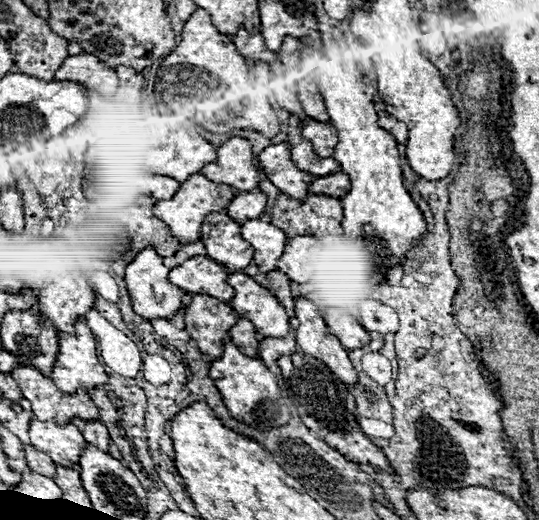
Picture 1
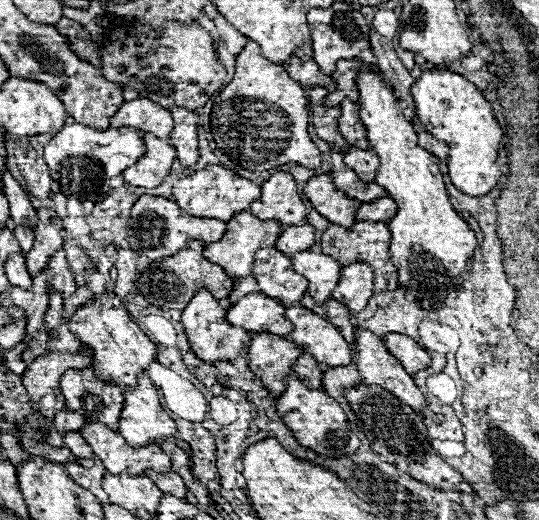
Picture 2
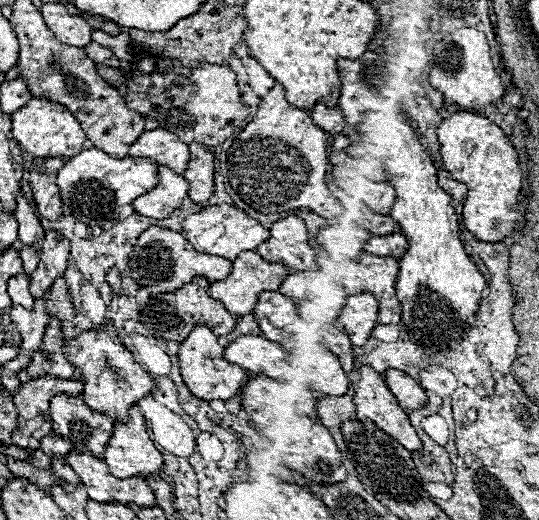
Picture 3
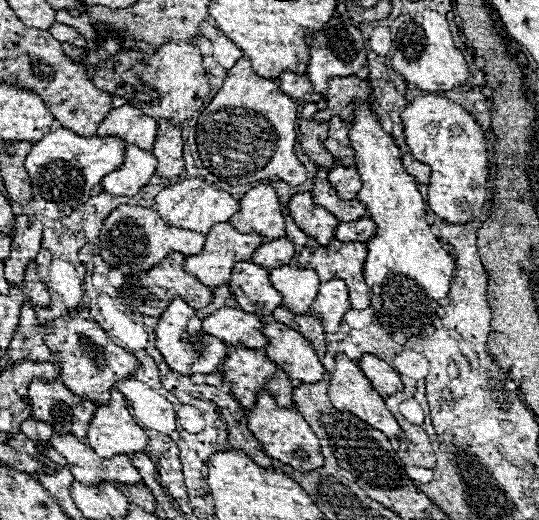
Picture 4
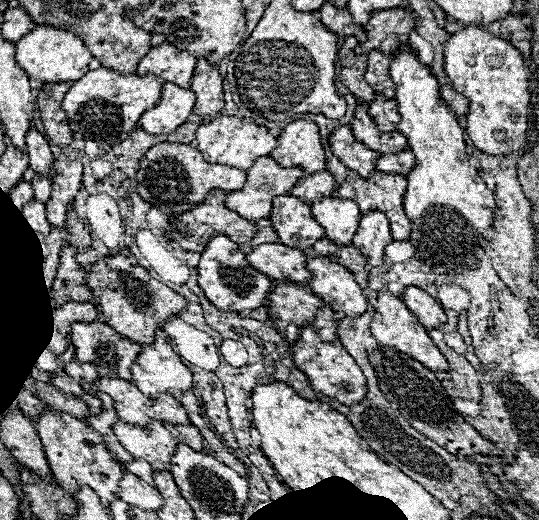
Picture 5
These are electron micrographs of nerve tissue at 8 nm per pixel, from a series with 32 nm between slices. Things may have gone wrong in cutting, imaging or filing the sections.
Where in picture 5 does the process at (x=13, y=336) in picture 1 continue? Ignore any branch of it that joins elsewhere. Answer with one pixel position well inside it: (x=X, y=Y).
(x=112, y=354)

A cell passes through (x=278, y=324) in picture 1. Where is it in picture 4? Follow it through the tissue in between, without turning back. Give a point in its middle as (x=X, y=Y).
(x=288, y=349)

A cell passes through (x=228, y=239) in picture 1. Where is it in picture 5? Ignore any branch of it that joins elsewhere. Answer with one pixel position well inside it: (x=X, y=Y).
(x=292, y=220)

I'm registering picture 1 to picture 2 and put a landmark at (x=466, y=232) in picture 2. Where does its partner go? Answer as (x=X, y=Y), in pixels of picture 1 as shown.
(x=416, y=216)

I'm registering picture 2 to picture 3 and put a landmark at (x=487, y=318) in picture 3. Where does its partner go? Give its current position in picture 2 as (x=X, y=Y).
(x=481, y=273)

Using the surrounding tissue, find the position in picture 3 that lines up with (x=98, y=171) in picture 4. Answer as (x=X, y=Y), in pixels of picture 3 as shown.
(x=129, y=193)

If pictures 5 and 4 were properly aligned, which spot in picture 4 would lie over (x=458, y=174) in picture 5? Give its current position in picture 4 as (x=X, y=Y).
(x=417, y=243)

